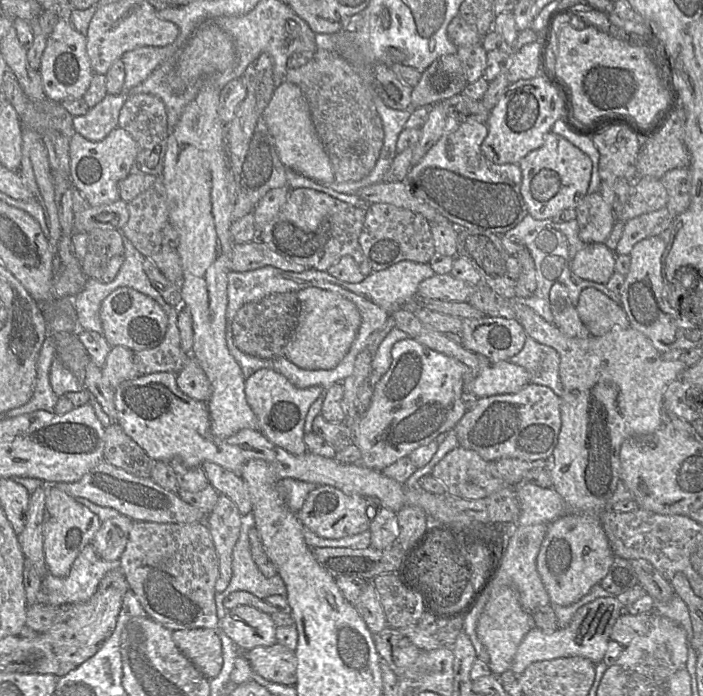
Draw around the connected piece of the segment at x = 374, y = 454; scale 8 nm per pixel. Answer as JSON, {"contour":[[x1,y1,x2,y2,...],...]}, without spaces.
{"contour":[[410,337,396,342,391,349,391,365,376,384,369,408,358,417,354,426,352,443,359,448,361,458,353,464,382,471,397,460,408,457,418,447,434,441,439,434,453,430,467,411,462,401,463,392,463,364,458,360]]}

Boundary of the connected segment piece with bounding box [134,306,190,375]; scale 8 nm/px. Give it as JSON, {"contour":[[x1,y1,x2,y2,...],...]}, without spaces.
{"contour":[[169,306,167,329,162,342,150,349,134,351,134,364,140,375,156,372,172,372,178,374,190,355,181,349,178,328,180,307]]}

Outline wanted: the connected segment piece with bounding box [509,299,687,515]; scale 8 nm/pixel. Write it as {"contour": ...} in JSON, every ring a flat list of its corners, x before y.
{"contour":[[518,299,509,302,526,334,555,349,560,357,561,428,557,445,544,468,550,472,552,488,563,498,572,513,599,515,610,509,609,499,620,480,622,443,630,437,654,434,663,424,664,392,672,381,680,378,687,366,681,361,665,360,650,340,632,327,613,328,599,337,590,335,587,338,573,338,563,334,553,323,548,323]]}

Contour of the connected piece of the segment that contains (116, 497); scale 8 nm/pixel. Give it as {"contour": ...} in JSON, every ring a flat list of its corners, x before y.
{"contour":[[103,459,80,480,71,483,57,483,56,487,72,497,85,498,99,506,110,507,133,521,154,523,205,522,207,514,184,502,177,493,171,492,152,480,138,477]]}

